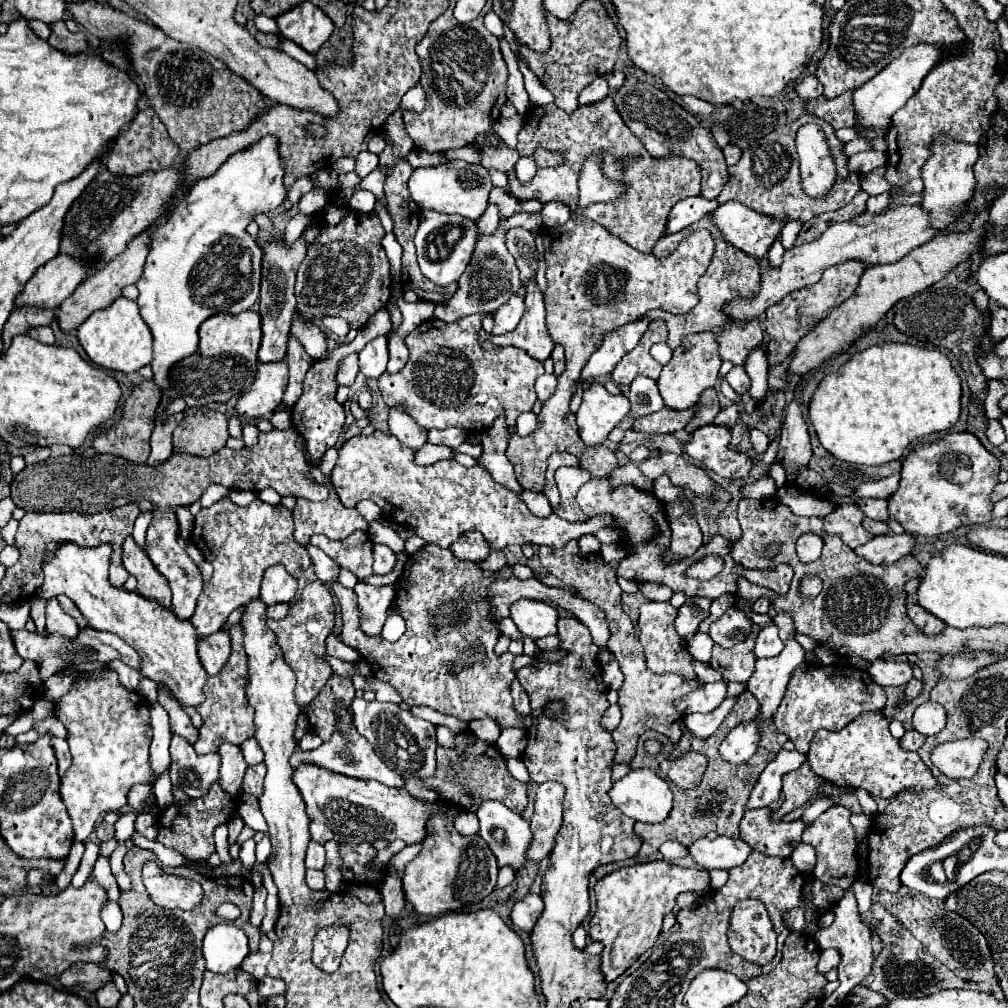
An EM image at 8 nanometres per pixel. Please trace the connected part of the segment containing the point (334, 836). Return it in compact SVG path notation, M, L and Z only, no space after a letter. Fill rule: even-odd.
M301 764L295 770L293 782L297 784L305 804L307 804L307 814L309 814L309 828L311 828L311 838L319 844L325 844L329 840L335 840L339 844L343 842L375 842L379 838L383 840L403 840L405 844L415 844L421 842L425 836L425 822L433 810L437 810L437 804L421 802L415 800L407 790L393 790L383 786L381 782L373 780L359 780L359 778L349 778L343 774L329 772L325 768L313 766L313 764Z

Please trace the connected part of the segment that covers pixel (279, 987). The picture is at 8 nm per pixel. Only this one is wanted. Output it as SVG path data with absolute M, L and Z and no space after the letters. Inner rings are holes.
M265 976L263 980L259 980L259 994L261 996L275 996L275 994L283 994L283 992L285 992L285 982L281 978Z

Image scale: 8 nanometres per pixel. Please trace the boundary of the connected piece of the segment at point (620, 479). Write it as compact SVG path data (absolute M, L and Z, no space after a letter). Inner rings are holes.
M627 464L627 466L621 466L619 470L615 470L611 474L611 484L633 484L637 488L645 488L645 490L653 490L653 482L649 482L649 478L645 478L641 474L641 470L635 466L635 464Z

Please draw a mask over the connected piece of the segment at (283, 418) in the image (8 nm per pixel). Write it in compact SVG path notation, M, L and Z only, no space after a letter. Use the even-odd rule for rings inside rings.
M277 410L277 412L271 416L271 422L273 422L273 426L279 428L279 430L291 428L291 412L289 412L289 410Z

